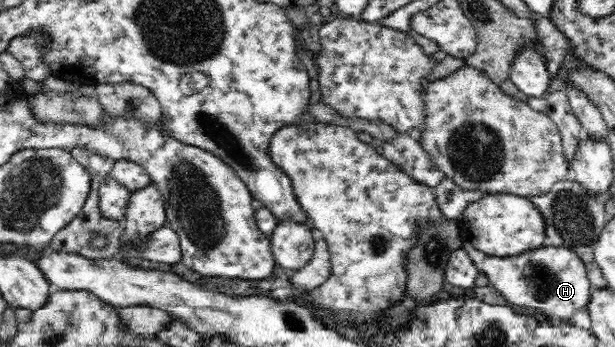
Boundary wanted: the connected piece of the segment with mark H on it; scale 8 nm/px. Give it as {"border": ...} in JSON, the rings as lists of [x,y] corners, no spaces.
{"border":[[[465,241],[463,248],[470,254],[478,271],[488,277],[493,289],[511,305],[530,307],[537,309],[540,316],[555,316],[570,321],[577,311],[585,309],[590,302],[592,287],[587,268],[583,259],[568,248],[540,247],[507,258],[486,255]]]}

